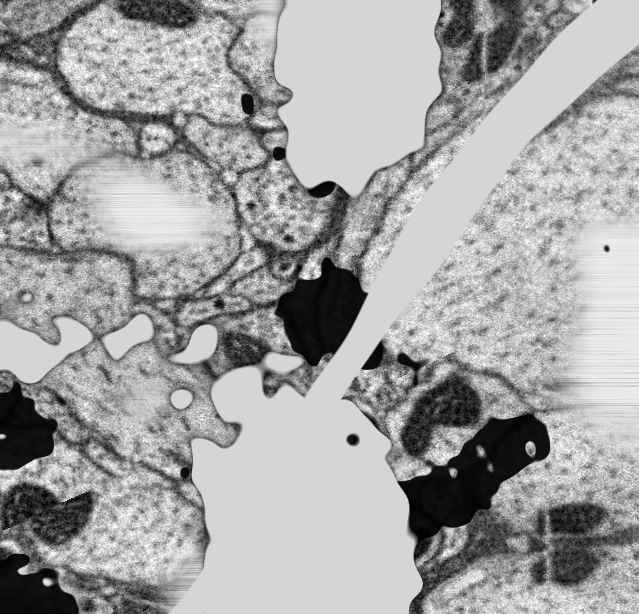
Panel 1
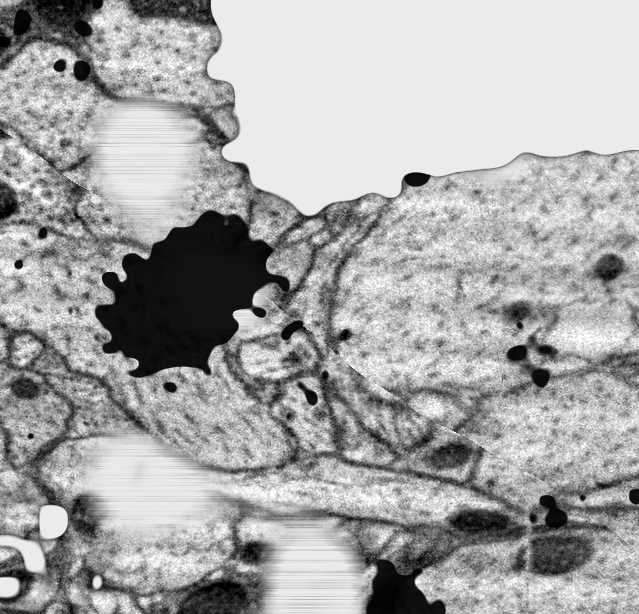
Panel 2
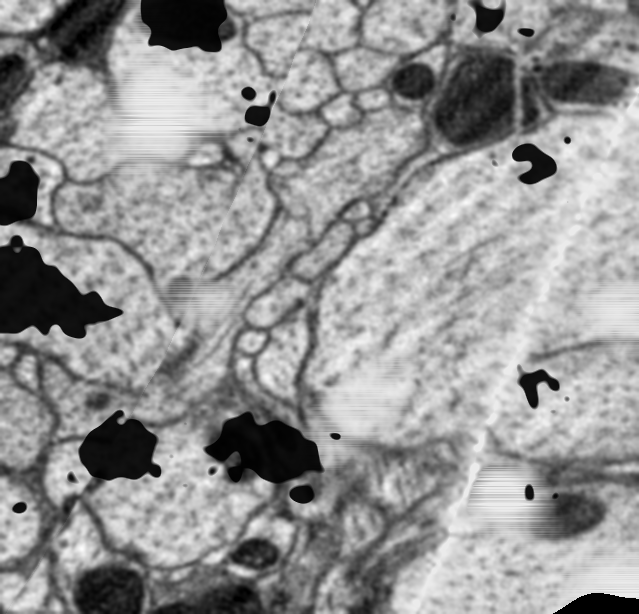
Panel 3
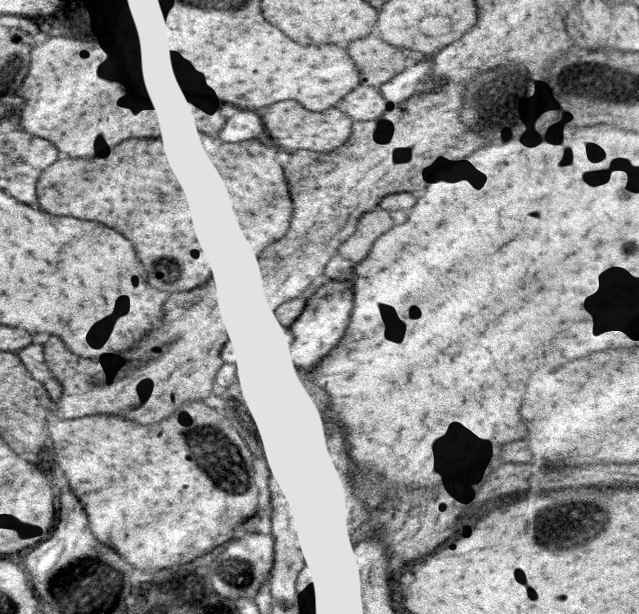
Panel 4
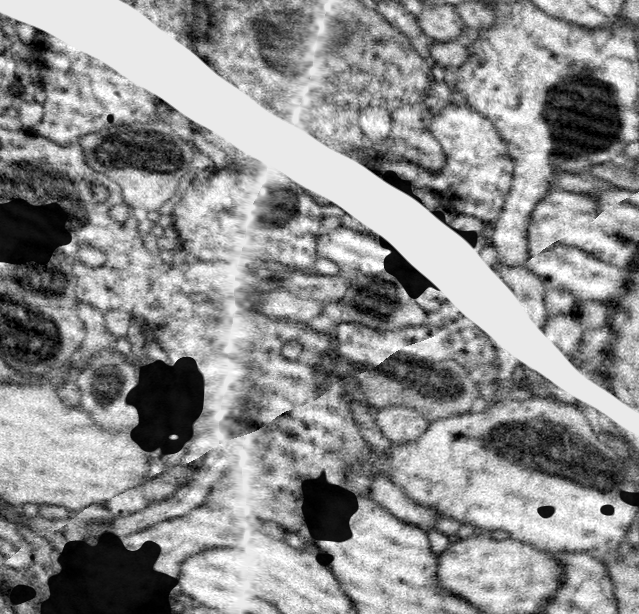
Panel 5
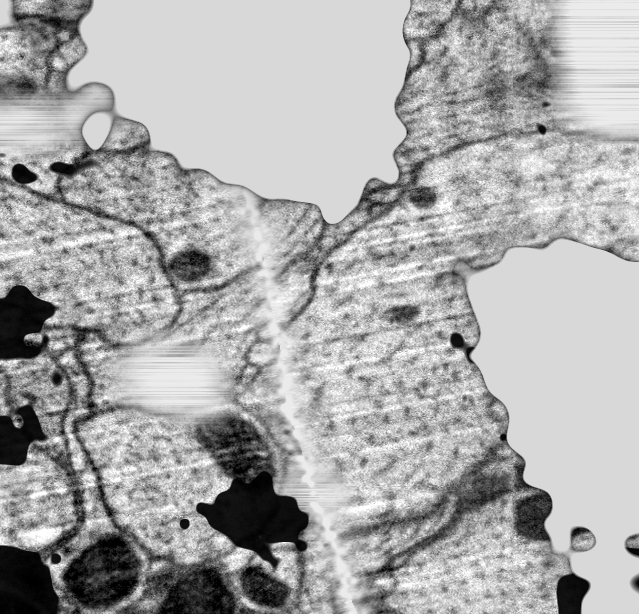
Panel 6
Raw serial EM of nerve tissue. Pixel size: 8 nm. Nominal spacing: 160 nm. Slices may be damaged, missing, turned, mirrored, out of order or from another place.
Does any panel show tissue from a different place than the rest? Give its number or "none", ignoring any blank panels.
5

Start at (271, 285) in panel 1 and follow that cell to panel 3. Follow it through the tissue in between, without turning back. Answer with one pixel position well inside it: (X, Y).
(336, 242)

